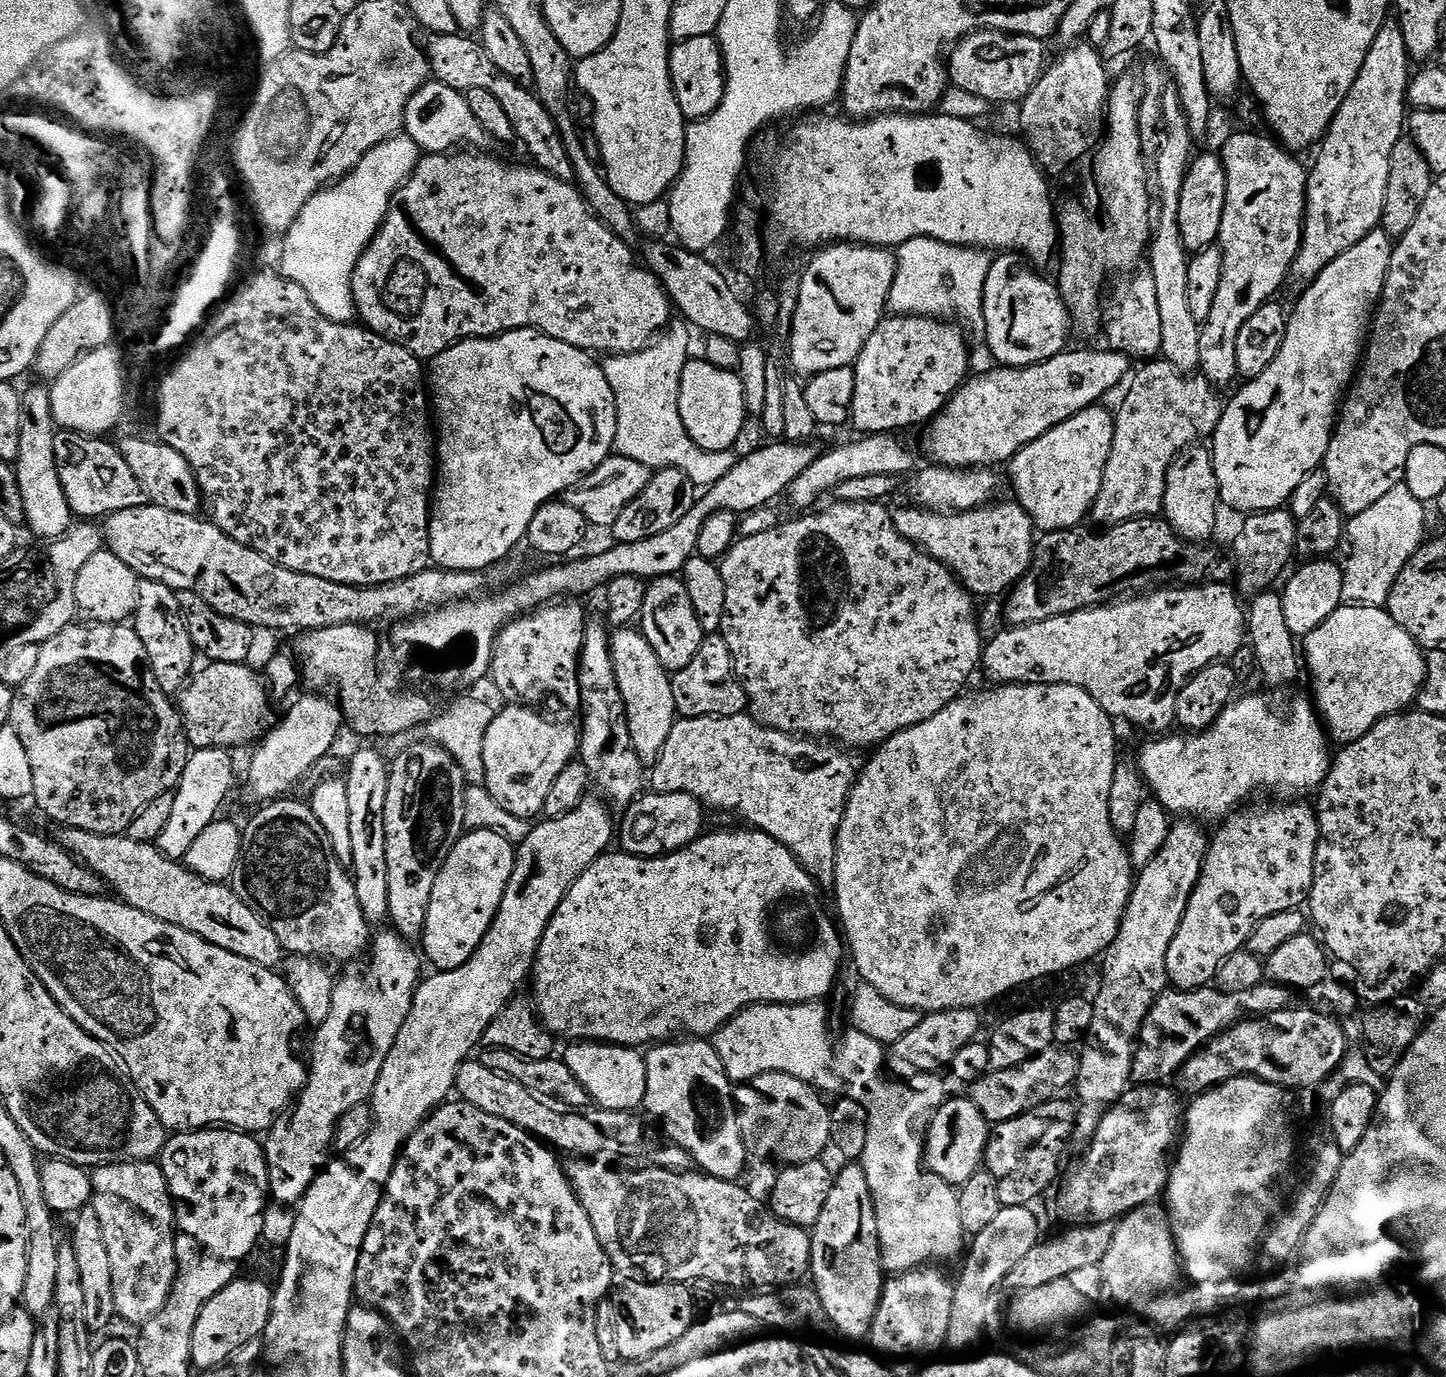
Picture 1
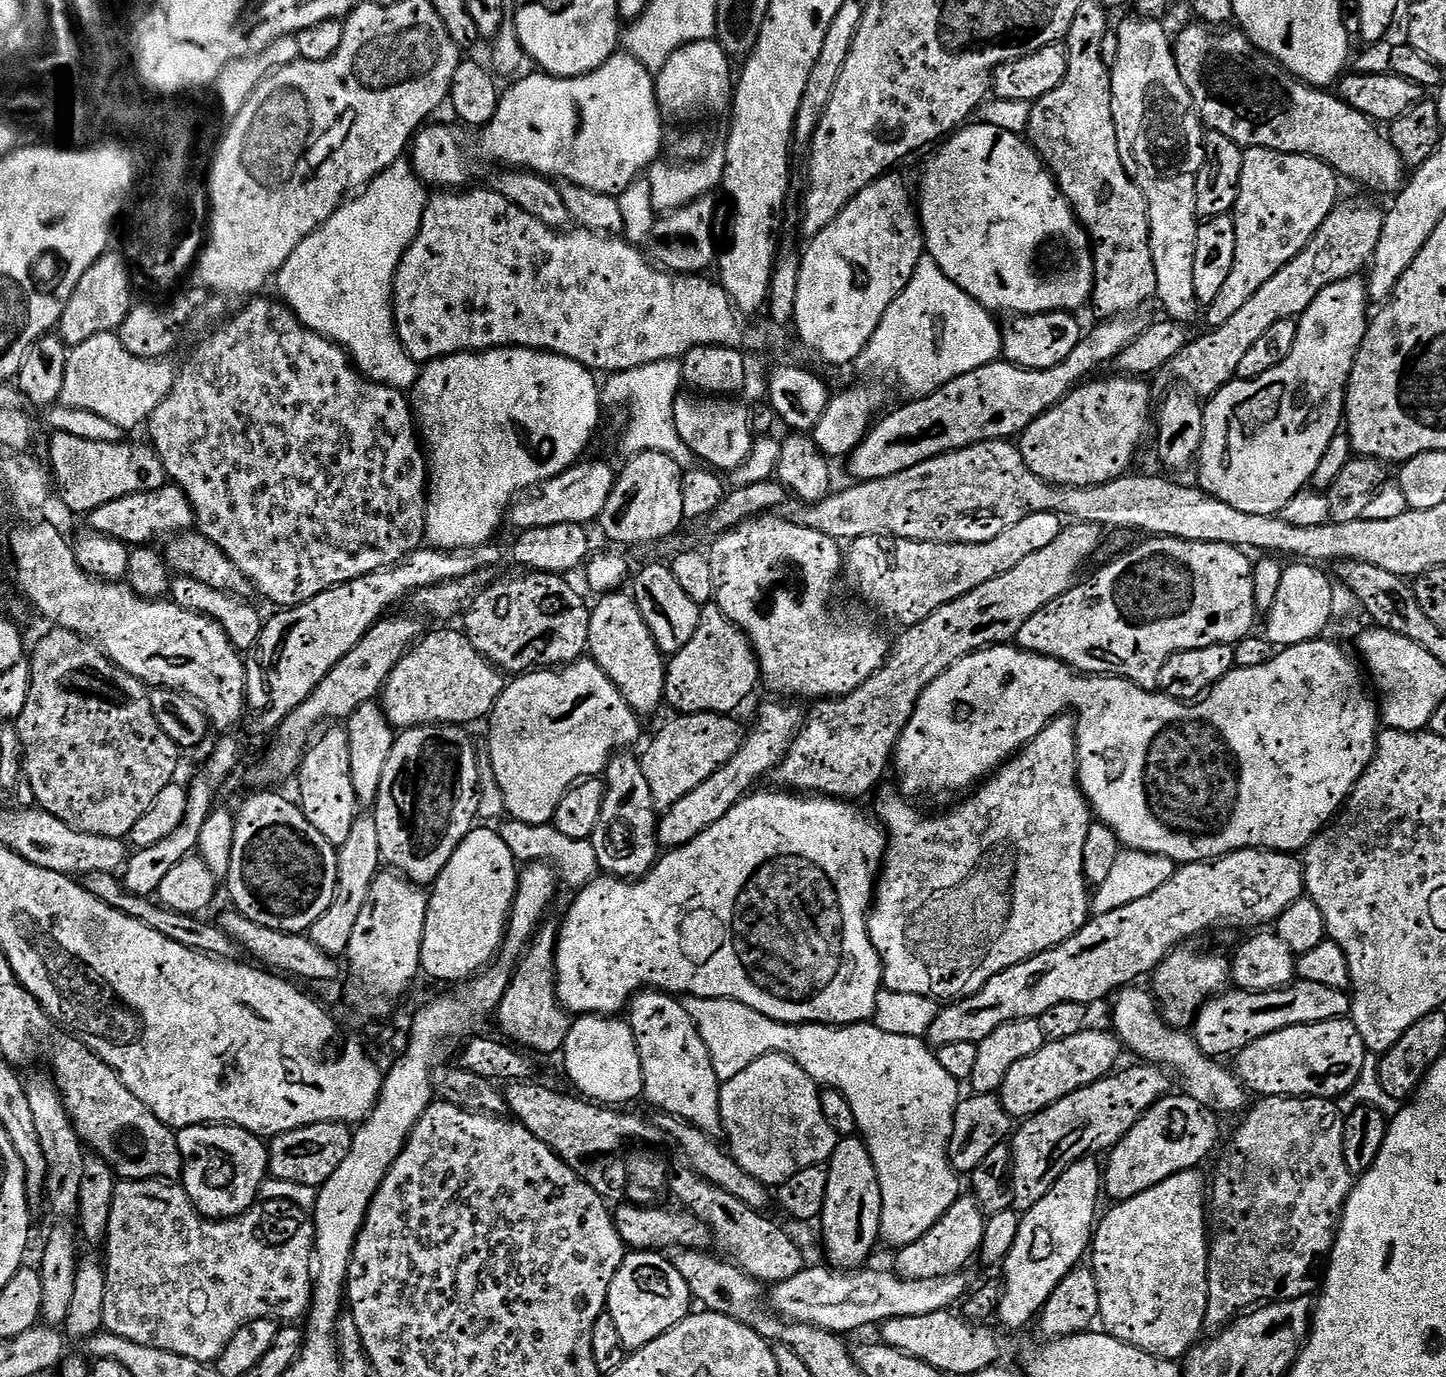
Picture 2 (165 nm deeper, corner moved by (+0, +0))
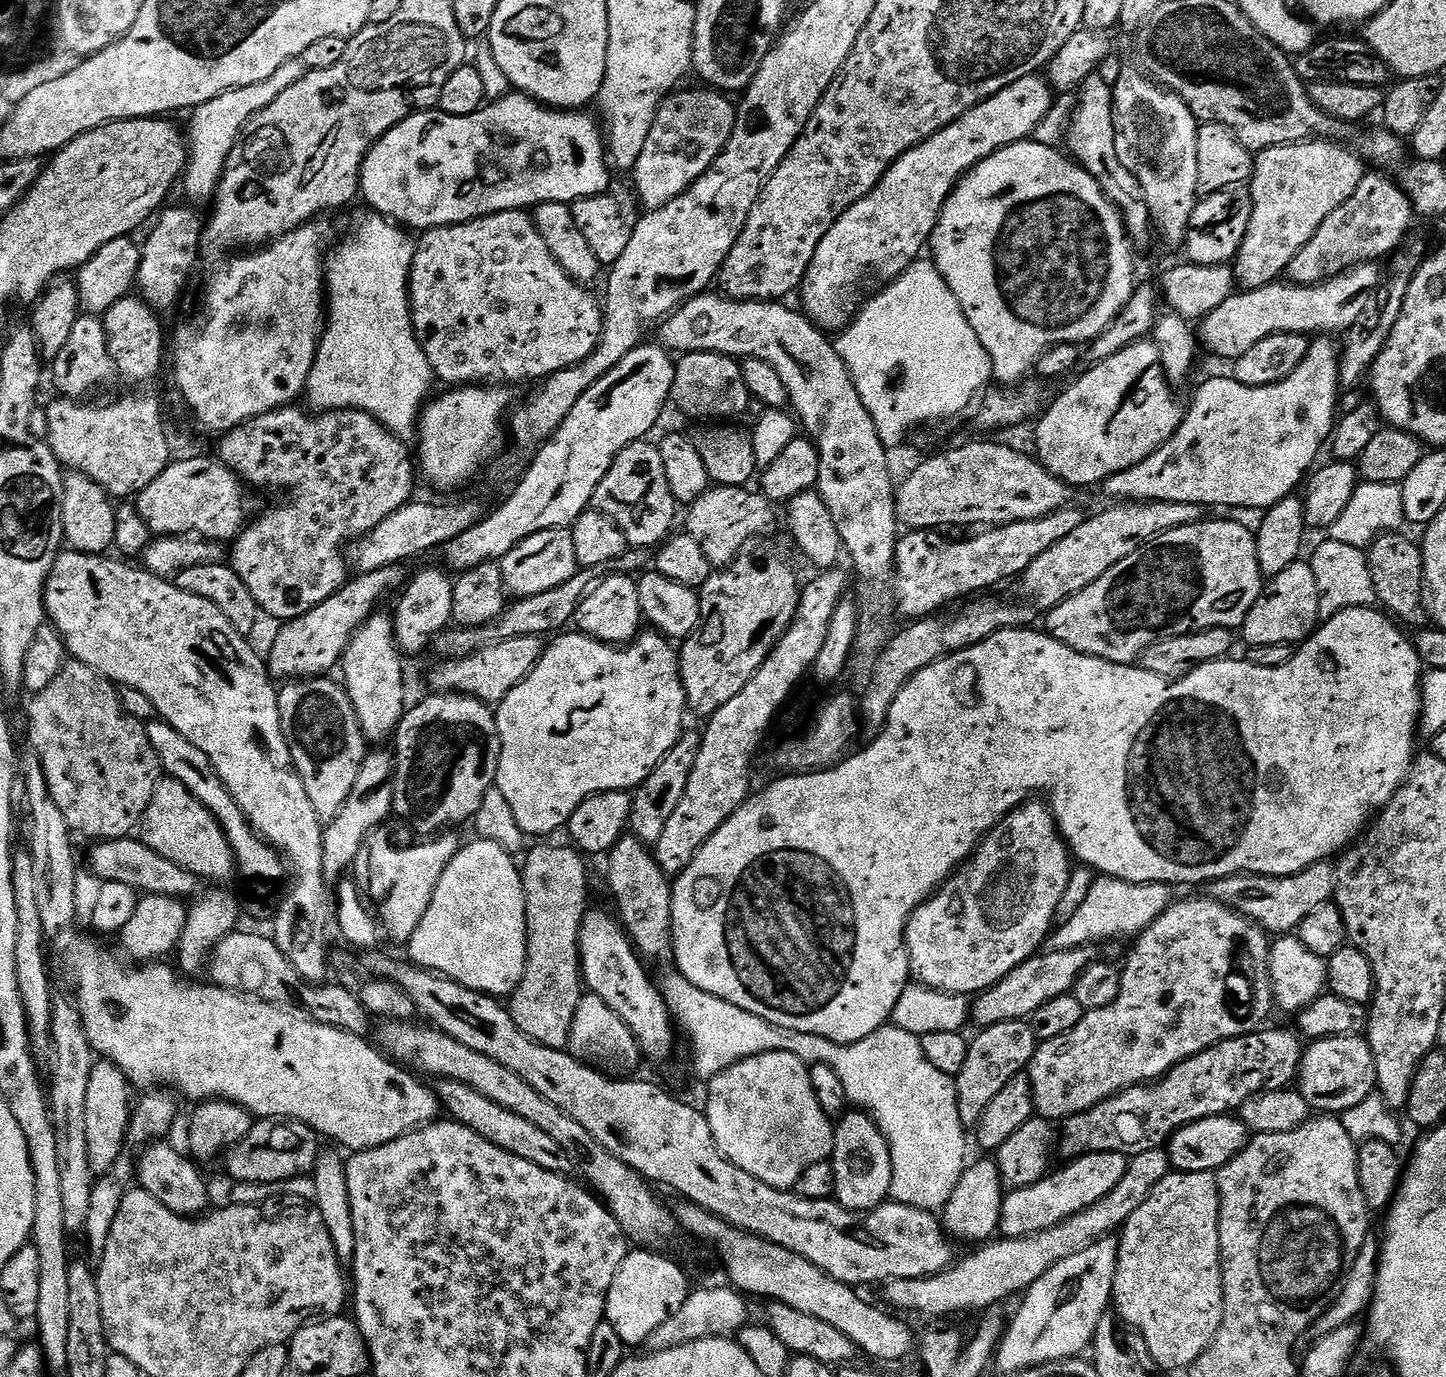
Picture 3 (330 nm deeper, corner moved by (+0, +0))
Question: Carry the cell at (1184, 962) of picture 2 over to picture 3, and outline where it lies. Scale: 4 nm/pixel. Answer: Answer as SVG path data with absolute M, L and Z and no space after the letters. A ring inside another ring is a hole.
M1207 894L1196 896L1193 900L1177 899L1150 927L1145 928L1135 937L1134 943L1136 945L1128 952L1128 961L1122 964L1120 968L1120 989L1114 1002L1101 1008L1085 1011L1084 1017L1078 1022L1078 1026L1074 1026L1074 1030L1070 1030L1058 1038L1045 1040L1037 1047L1034 1058L1027 1066L1026 1075L1032 1087L1032 1106L1039 1119L1049 1122L1063 1122L1069 1116L1085 1112L1098 1102L1118 1094L1122 1090L1159 1080L1174 1066L1178 1066L1178 1062L1182 1062L1218 1042L1226 1042L1230 1038L1244 1036L1247 1032L1259 1032L1269 1023L1268 1015L1274 1012L1272 983L1268 973L1270 936L1263 928L1259 928L1258 925L1247 920L1245 916L1239 916L1234 909L1228 908L1225 904L1219 904L1217 900L1212 899Z

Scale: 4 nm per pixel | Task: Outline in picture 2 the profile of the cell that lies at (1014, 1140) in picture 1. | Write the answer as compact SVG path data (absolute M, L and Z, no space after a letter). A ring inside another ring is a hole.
M1143 1062L1137 1065L1137 1068L1121 1067L1082 1090L1074 1090L1074 1094L1066 1094L1066 1098L1054 1102L1054 1106L1038 1114L1029 1116L1015 1129L1010 1147L1012 1150L1012 1208L1017 1213L1023 1214L1038 1206L1038 1201L1049 1192L1050 1186L1054 1186L1054 1182L1062 1178L1064 1171L1075 1160L1080 1160L1089 1154L1104 1154L1115 1148L1126 1134L1130 1134L1130 1130L1144 1117L1146 1110L1150 1110L1150 1106L1154 1106L1162 1097L1169 1095L1170 1076L1165 1069Z

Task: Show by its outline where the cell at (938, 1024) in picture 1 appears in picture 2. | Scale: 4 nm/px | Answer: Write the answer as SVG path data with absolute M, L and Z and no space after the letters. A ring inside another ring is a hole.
M1247 848L1213 860L1179 865L1170 882L1158 886L1154 894L1138 898L1138 902L1130 902L1130 906L1122 906L1122 910L1110 910L1110 914L1101 916L1093 915L1082 926L1082 930L1066 938L1066 942L1062 942L1057 948L1046 950L1018 966L1010 966L1010 970L1002 970L1002 974L990 978L990 982L986 982L986 986L972 996L962 996L959 1000L945 1003L930 1025L927 1043L933 1049L951 1046L954 1042L980 1044L982 1038L994 1034L998 1026L1015 1020L1037 1019L1046 1014L1050 1006L1058 1006L1058 1002L1095 1006L1099 1000L1107 1001L1120 989L1135 985L1139 976L1147 977L1155 972L1156 967L1171 952L1191 941L1188 940L1191 936L1196 936L1207 928L1216 928L1219 924L1237 924L1240 928L1248 928L1247 930L1260 930L1265 926L1275 925L1281 914L1294 906L1294 902L1298 902L1303 895L1304 861L1291 852Z

